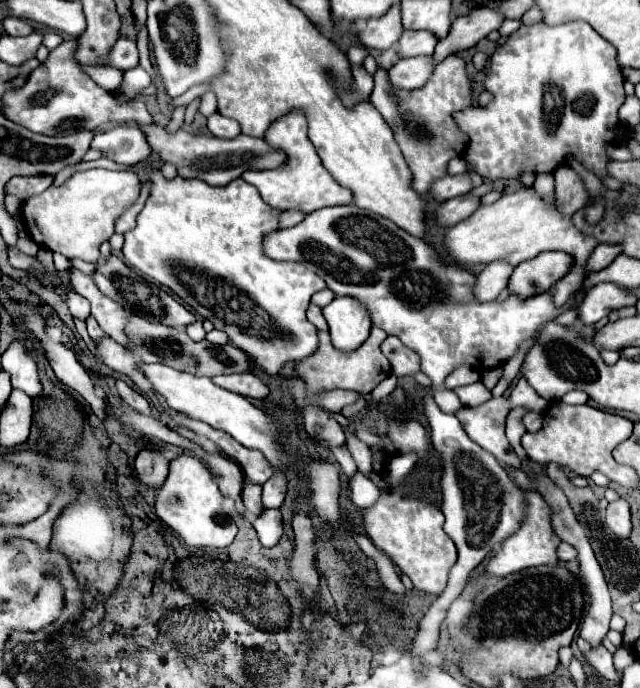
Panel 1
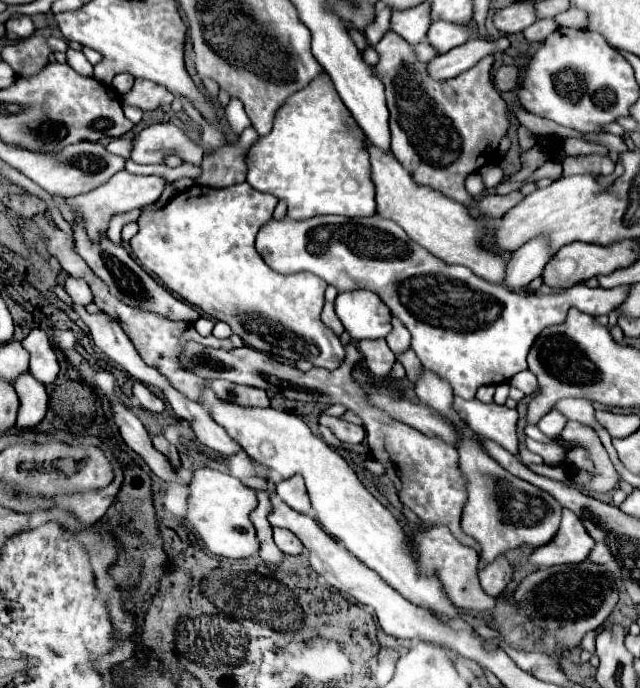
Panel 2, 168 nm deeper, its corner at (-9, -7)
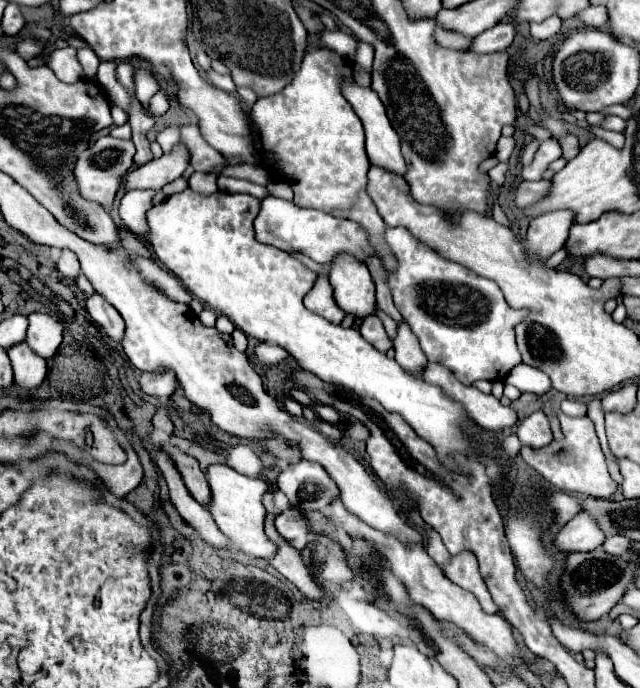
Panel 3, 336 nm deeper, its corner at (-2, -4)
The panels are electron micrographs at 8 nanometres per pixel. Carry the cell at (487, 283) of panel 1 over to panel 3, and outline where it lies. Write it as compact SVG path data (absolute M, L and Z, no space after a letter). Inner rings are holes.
M552 210L536 216L526 234L526 250L530 258L550 258L568 240L576 214L572 210Z

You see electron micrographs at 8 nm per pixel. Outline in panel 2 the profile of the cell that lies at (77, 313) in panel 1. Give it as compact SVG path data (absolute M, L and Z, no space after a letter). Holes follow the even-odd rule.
M69 277L67 283L65 283L65 291L69 293L69 297L71 297L71 301L73 301L75 305L87 307L87 305L93 301L91 291L89 291L89 287L83 283L83 279L73 279L73 277Z

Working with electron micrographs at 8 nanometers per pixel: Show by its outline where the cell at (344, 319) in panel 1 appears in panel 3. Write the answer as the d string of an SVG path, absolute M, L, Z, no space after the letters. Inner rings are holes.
M338 254L330 262L330 282L336 302L346 314L366 318L376 312L376 288L368 266L352 254Z

